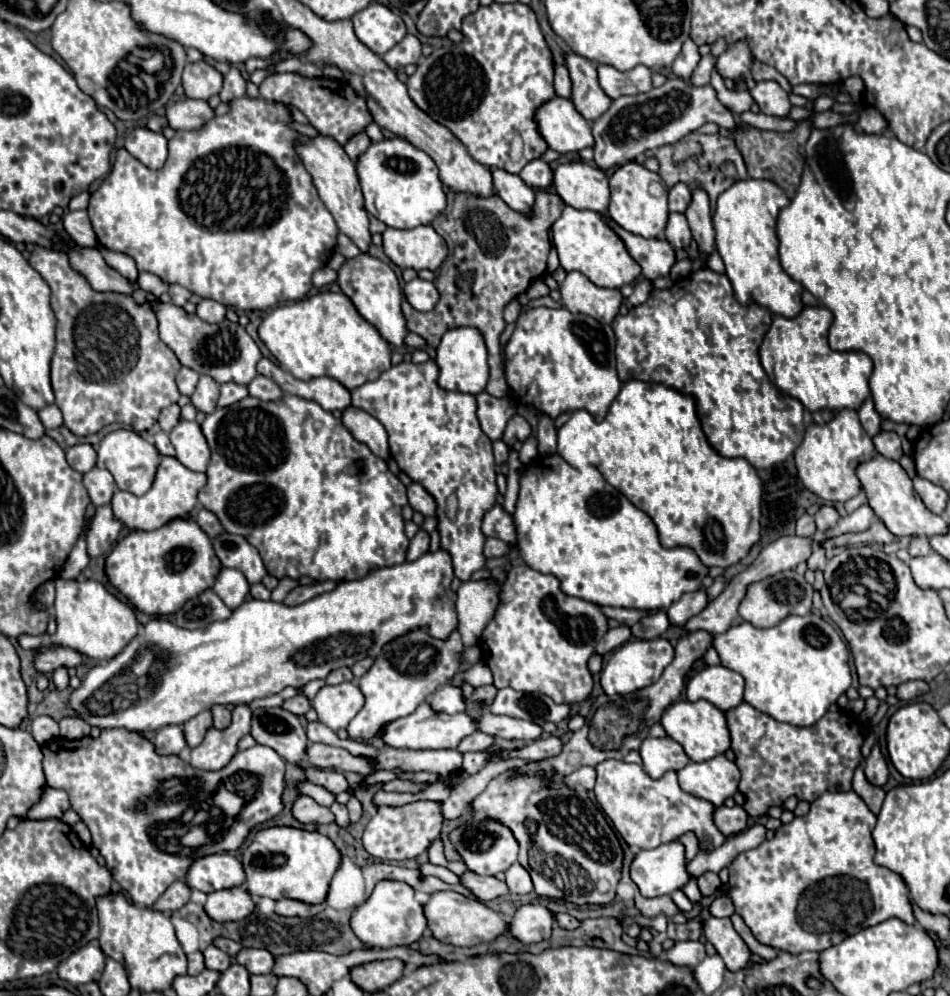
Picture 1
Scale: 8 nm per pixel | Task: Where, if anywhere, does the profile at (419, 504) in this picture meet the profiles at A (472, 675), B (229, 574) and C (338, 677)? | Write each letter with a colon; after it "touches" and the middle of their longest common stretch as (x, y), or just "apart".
A: apart
B: apart
C: apart

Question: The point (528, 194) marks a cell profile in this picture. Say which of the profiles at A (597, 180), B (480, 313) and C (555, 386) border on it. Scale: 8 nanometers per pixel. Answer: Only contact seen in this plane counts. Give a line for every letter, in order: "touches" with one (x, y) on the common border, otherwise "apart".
A: apart
B: touches (519, 211)
C: apart

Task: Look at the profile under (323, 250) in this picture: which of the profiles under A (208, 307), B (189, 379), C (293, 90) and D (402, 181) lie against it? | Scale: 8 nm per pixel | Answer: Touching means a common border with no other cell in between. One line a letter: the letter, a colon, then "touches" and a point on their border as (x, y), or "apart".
A: touches (216, 301)
B: apart
C: touches (273, 101)
D: apart

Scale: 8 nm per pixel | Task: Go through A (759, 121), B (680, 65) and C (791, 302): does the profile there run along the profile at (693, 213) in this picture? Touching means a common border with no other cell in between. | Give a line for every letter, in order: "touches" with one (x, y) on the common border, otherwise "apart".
A: apart
B: apart
C: touches (713, 229)

